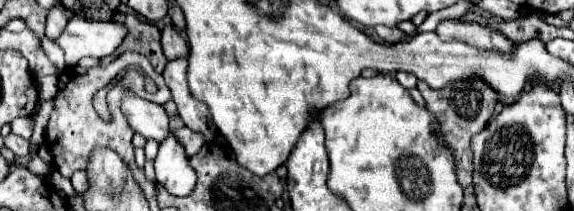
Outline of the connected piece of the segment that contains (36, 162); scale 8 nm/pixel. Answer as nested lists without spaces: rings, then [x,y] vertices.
[[[36,155],[36,157],[30,157],[26,169],[28,169],[30,173],[38,175],[38,177],[44,177],[44,175],[48,175],[48,171],[50,171],[50,163],[44,161],[44,159],[40,159],[40,157]]]

